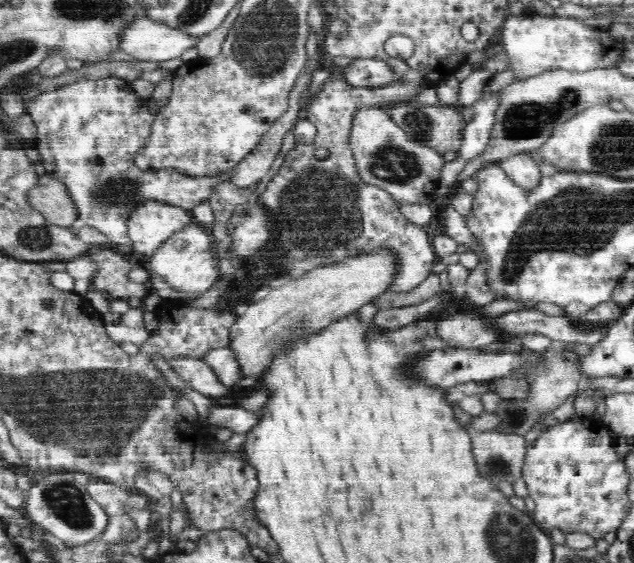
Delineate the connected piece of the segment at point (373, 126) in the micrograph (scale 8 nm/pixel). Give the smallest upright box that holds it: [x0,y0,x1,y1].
[349,107,445,209]

